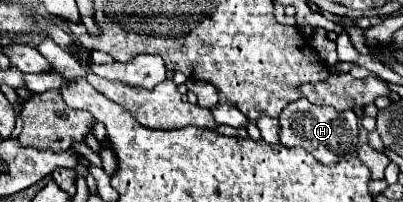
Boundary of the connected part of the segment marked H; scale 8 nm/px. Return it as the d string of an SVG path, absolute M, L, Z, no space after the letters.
M301 97L301 99L289 103L281 111L279 123L281 123L281 143L285 147L303 147L323 165L331 165L341 159L349 159L353 155L357 155L359 119L353 111L335 113L335 109L331 109L331 107L317 107Z

